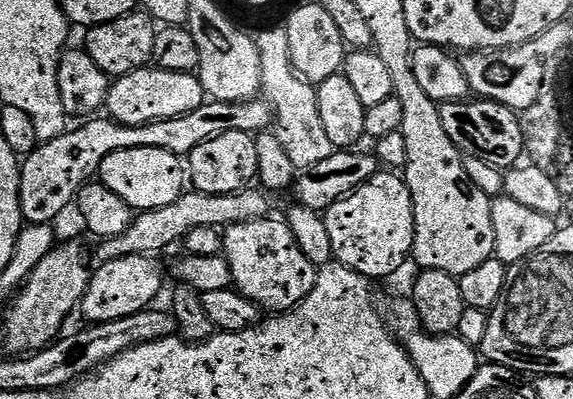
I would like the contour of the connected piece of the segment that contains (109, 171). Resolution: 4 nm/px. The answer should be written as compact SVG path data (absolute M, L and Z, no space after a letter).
M123 149L119 153L111 153L111 157L103 161L99 182L111 189L111 193L123 197L134 212L140 213L174 203L186 190L187 171L182 156L167 149Z

